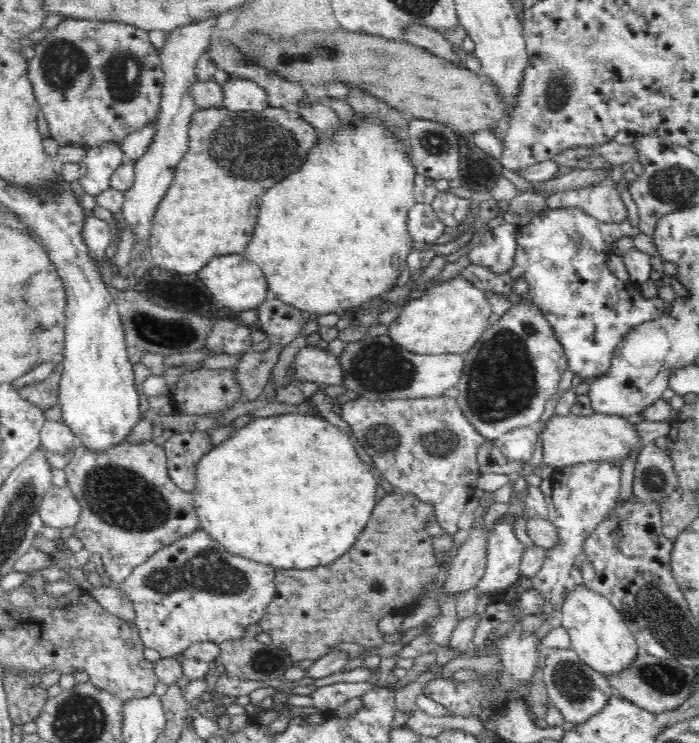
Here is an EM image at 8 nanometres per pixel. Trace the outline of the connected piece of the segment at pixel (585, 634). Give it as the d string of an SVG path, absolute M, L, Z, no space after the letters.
M569 582L564 594L566 598L562 604L562 627L568 631L570 649L578 654L581 663L588 664L602 674L622 672L626 666L630 666L640 649L610 599L590 589L584 582Z

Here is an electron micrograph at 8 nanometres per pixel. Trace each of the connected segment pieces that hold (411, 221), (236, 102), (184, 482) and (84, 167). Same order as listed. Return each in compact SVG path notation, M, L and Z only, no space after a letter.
M418 202L410 208L407 231L413 242L434 244L446 230L445 224L435 214L432 204Z
M231 77L221 89L221 106L231 111L258 111L269 106L266 91L250 80Z
M202 429L179 432L170 436L162 447L174 483L186 491L192 491L198 462L213 448L210 433Z
M102 141L102 144L87 150L86 157L79 163L79 182L88 193L97 196L111 187L112 174L127 162L121 144L121 141Z

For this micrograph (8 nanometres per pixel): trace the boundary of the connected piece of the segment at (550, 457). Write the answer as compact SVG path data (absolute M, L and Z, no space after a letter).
M595 412L592 416L574 413L553 414L546 420L542 432L537 434L542 442L543 460L553 467L566 468L586 461L597 461L630 456L634 448L641 447L634 425L620 415L605 415Z

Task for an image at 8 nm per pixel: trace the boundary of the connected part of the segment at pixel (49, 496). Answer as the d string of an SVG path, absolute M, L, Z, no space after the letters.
M53 485L42 498L39 515L48 528L68 528L77 523L80 509L68 486Z

